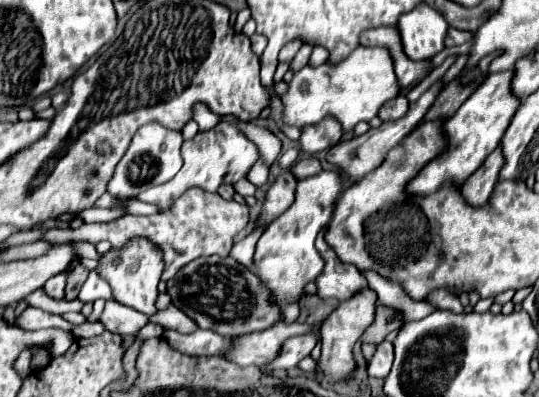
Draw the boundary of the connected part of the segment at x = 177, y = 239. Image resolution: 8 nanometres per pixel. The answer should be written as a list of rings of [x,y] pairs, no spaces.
[[[190,189],[182,197],[178,197],[168,211],[162,211],[158,215],[124,215],[112,223],[92,223],[82,225],[80,229],[50,229],[42,235],[42,241],[48,243],[66,243],[66,241],[110,241],[112,247],[124,247],[124,243],[130,243],[136,237],[148,237],[150,243],[162,249],[164,253],[164,273],[162,281],[172,279],[186,263],[198,257],[208,255],[220,255],[228,257],[234,237],[248,225],[248,205],[240,205],[236,201],[226,201],[218,193],[206,193],[202,189]]]

